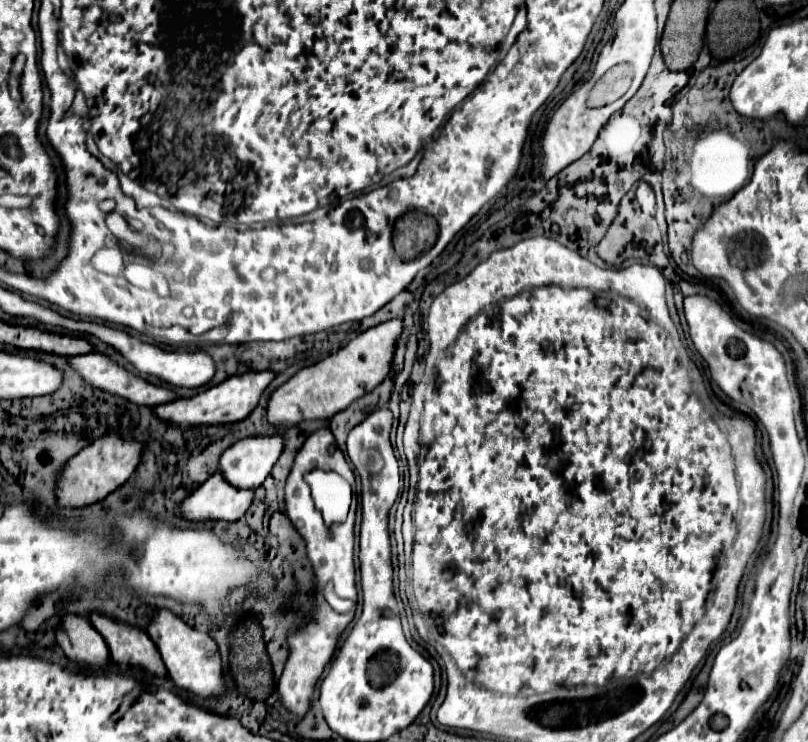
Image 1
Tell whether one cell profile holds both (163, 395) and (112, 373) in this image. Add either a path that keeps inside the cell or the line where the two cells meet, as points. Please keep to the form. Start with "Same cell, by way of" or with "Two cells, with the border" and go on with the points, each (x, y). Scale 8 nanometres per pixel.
Same cell, by way of (152, 391), (126, 393)

